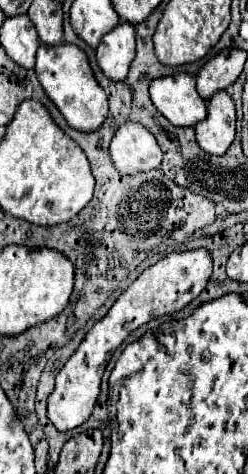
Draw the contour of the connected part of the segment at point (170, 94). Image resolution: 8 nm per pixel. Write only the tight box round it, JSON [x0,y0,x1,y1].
[150,72,206,126]

